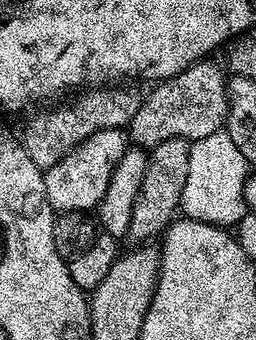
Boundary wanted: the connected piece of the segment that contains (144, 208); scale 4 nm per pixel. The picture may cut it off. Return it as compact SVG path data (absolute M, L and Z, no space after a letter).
M179 137L168 139L149 150L145 178L142 179L141 191L134 201L133 214L127 227L126 239L129 244L141 245L151 242L159 238L172 223L179 210L182 188L186 185L189 147L190 143Z

